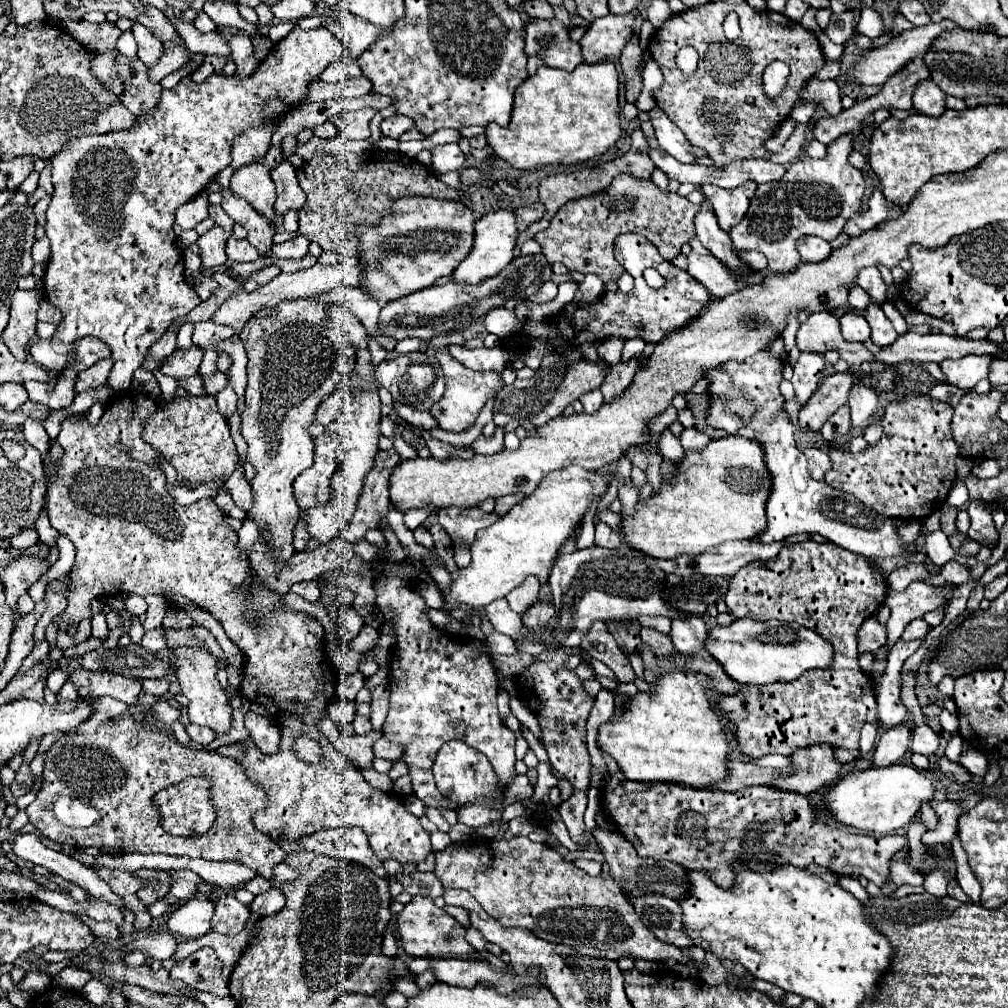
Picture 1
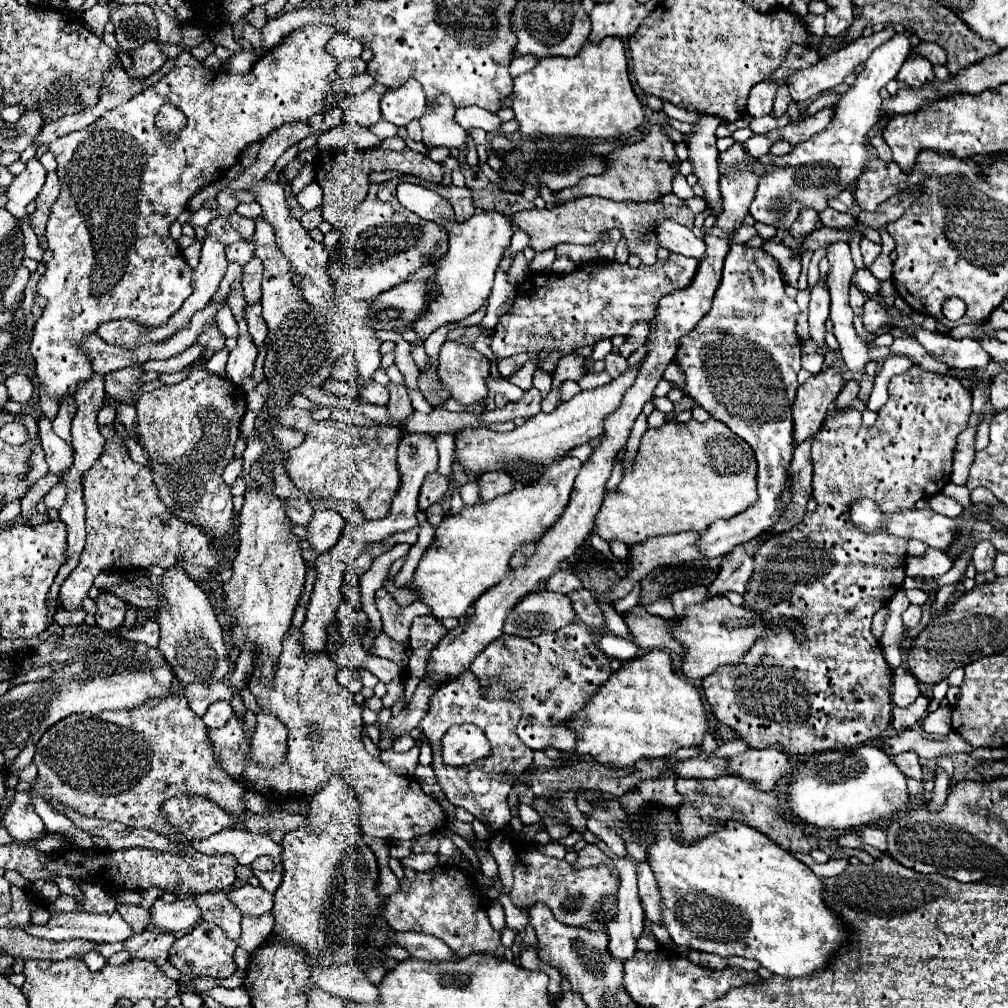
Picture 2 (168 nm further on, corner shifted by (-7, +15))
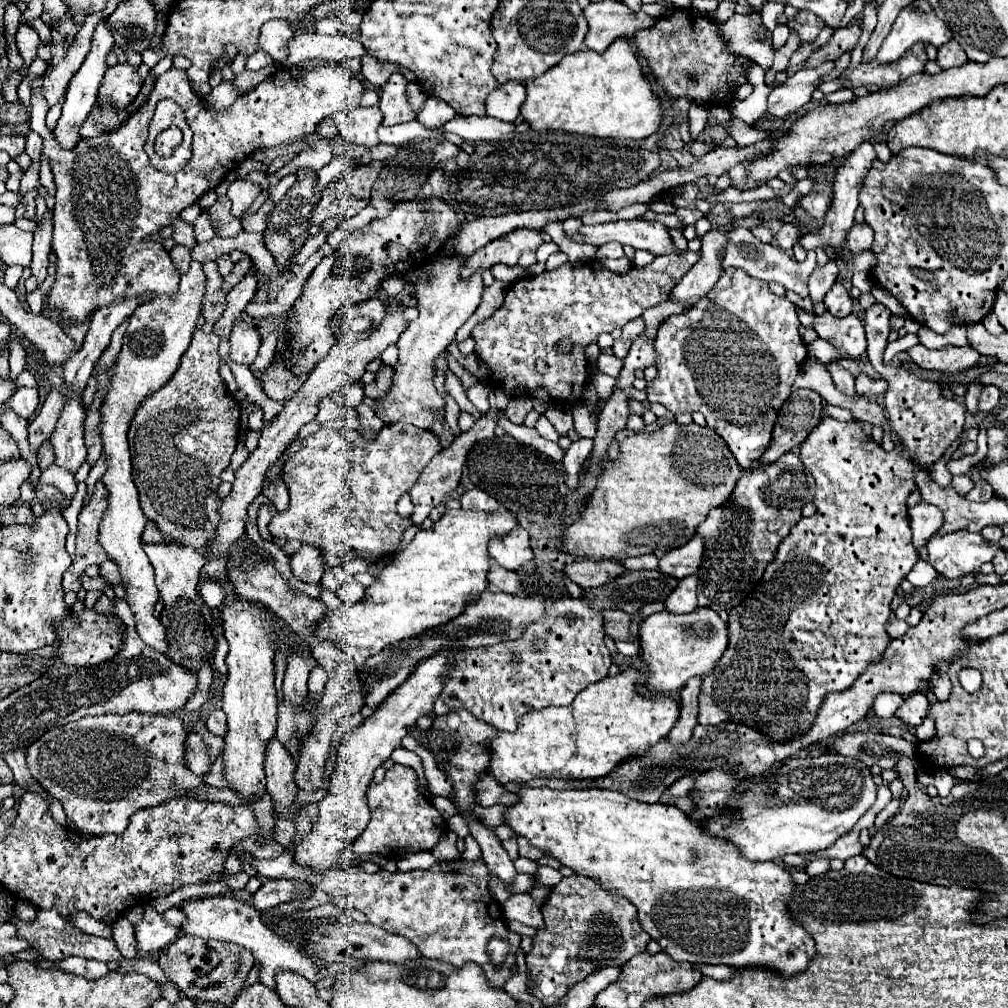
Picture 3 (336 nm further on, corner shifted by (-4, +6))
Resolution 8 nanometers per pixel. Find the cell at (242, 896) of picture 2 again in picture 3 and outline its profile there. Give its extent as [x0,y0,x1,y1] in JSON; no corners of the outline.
[179,897,319,991]

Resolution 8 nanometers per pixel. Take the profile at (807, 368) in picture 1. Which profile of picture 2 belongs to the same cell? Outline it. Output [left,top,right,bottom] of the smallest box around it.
[810,284,830,346]

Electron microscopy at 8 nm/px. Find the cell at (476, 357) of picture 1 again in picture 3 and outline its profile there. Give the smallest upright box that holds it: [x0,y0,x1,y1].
[471,251,699,405]

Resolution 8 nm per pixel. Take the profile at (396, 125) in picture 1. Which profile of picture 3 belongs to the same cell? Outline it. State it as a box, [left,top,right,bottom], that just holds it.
[379,73,415,125]

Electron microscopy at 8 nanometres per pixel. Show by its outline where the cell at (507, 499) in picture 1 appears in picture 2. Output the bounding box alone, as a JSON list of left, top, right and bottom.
[480,472,516,500]

